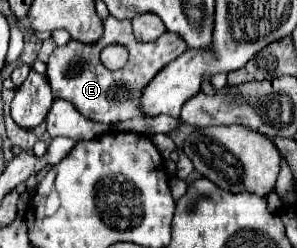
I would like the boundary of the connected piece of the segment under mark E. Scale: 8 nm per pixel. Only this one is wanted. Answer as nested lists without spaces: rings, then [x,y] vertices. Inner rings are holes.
[[[107,16],[103,20],[103,38],[95,44],[83,44],[77,40],[67,42],[65,46],[57,46],[47,62],[47,80],[51,84],[53,96],[71,102],[85,118],[101,124],[111,124],[119,120],[143,118],[145,112],[141,108],[141,94],[145,86],[163,70],[169,62],[179,58],[187,50],[185,40],[181,40],[173,32],[165,32],[159,40],[141,44],[135,40],[131,32],[131,20],[115,20]],[[109,44],[123,44],[129,48],[129,60],[121,70],[107,70],[101,60],[101,48]]]

